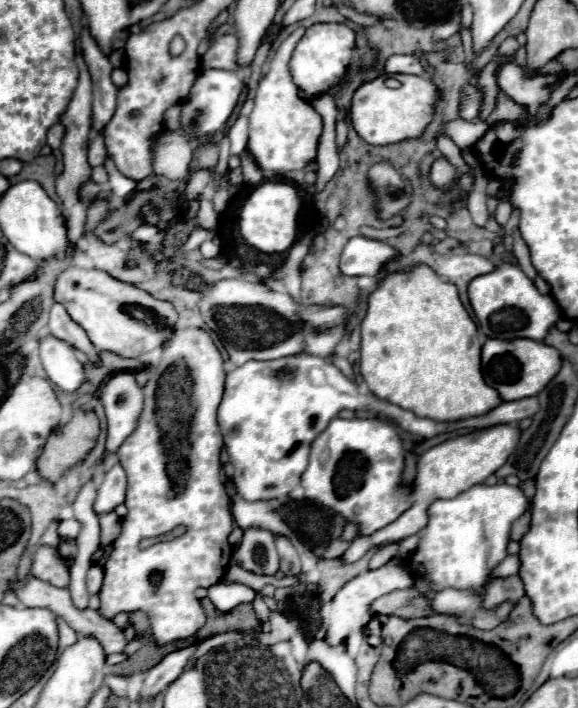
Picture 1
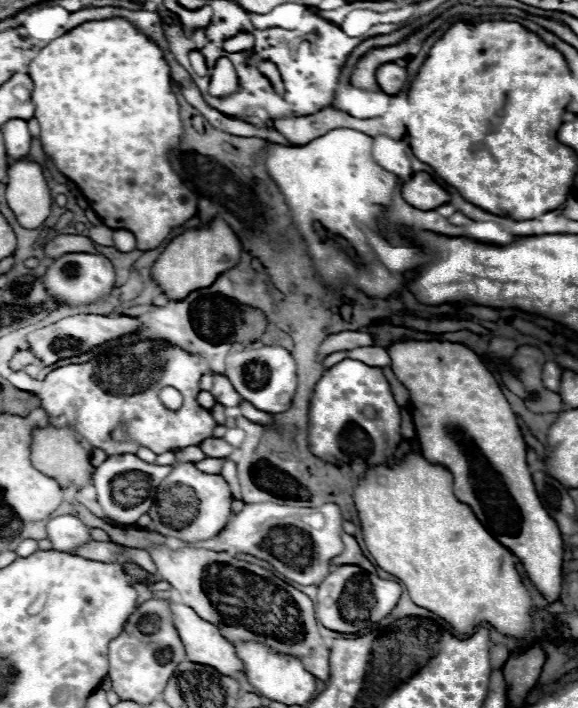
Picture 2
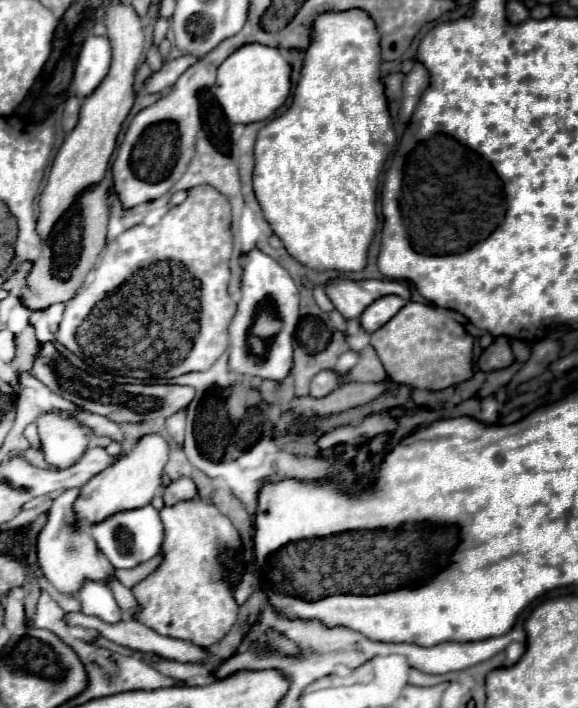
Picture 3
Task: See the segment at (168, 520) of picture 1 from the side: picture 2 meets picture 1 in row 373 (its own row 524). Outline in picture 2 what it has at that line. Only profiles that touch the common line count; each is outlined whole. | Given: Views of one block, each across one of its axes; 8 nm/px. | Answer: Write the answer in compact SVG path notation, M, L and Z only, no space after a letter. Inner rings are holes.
M176 464L172 472L160 482L156 492L156 502L150 510L152 524L150 530L164 536L174 536L184 542L202 542L216 536L228 522L232 504L230 486L218 474L204 474L194 468L194 464Z

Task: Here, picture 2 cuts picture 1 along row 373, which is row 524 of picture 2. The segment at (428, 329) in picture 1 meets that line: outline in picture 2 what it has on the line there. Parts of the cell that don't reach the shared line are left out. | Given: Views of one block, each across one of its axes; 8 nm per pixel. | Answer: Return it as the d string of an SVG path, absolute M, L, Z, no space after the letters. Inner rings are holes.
M410 452L398 460L398 464L368 468L360 476L352 498L368 552L382 570L404 582L412 602L440 616L456 634L470 634L478 624L486 622L502 634L526 638L534 626L534 616L530 594L516 572L518 558L510 550L504 550L504 546L500 546L500 542L496 542L488 530L480 526L480 520L472 514L470 506L456 500L448 468L428 462L420 452Z

